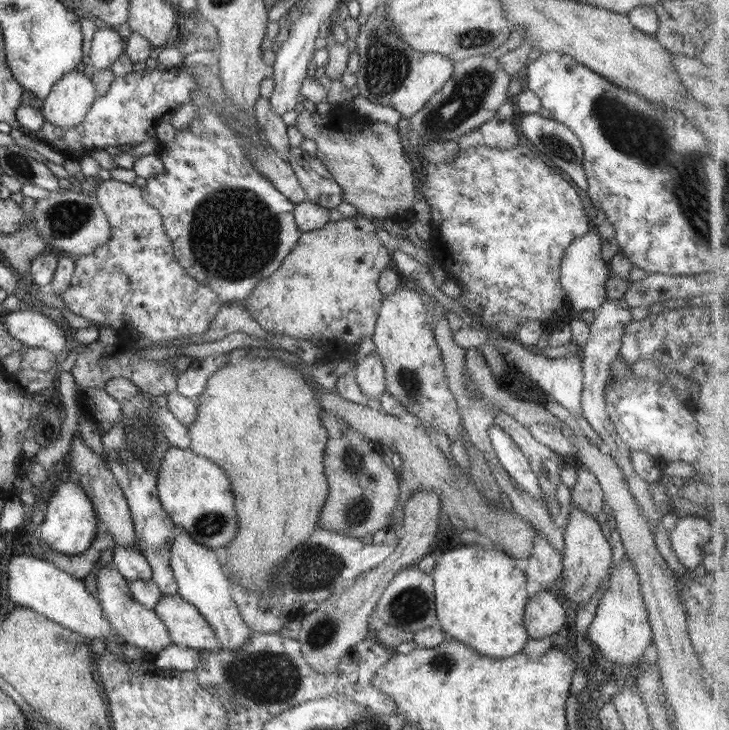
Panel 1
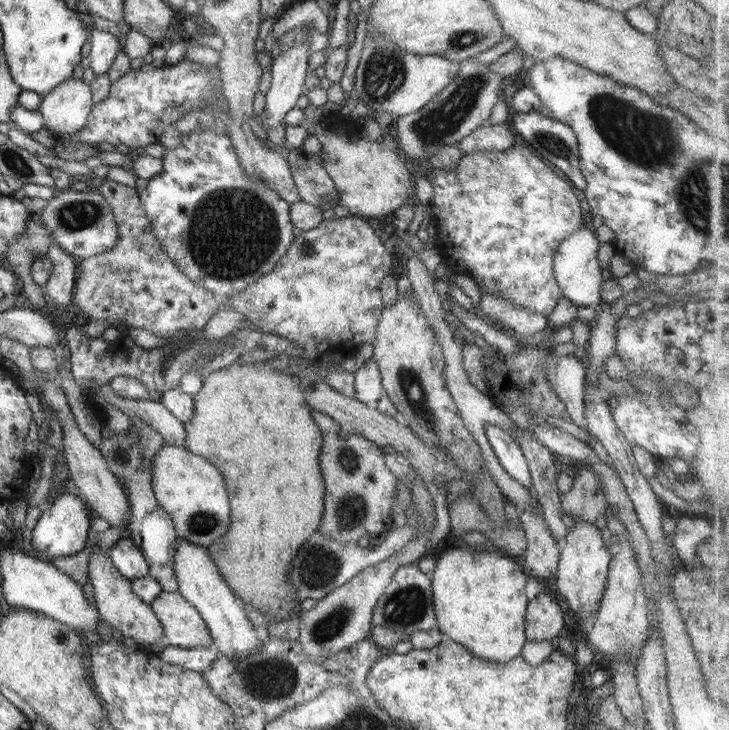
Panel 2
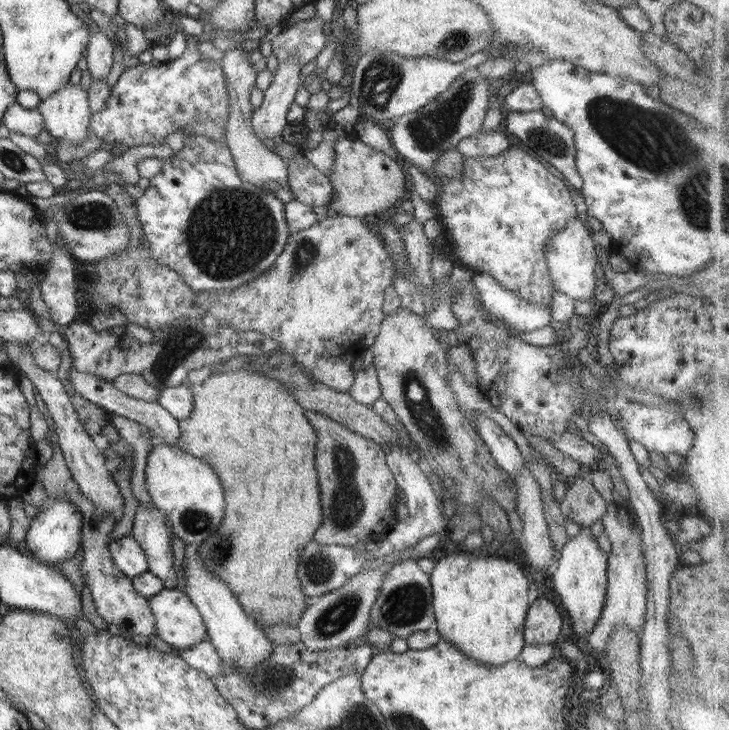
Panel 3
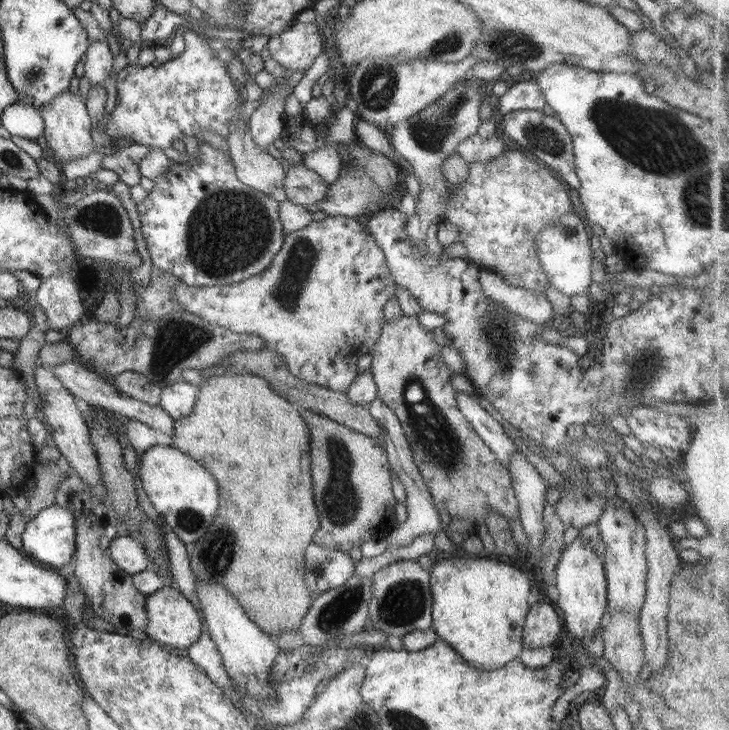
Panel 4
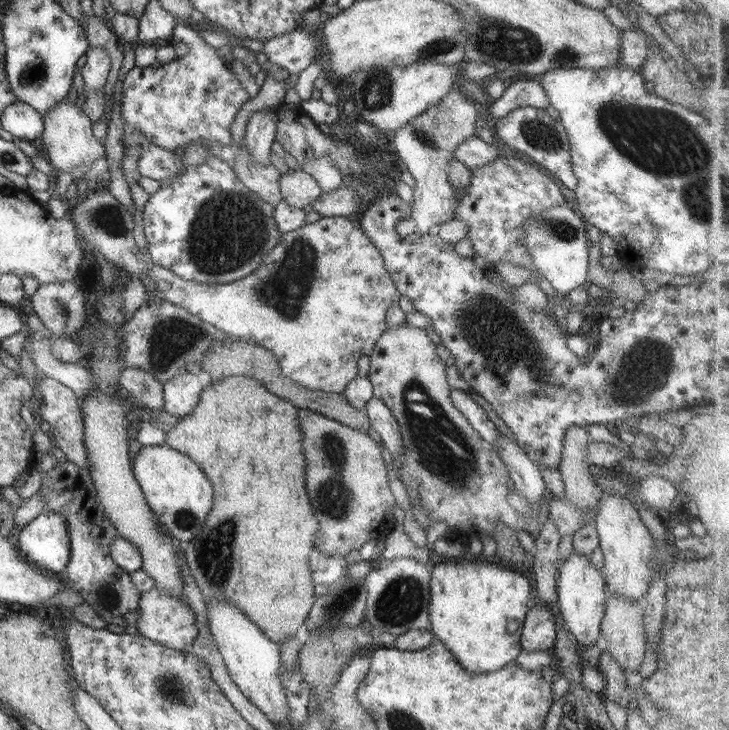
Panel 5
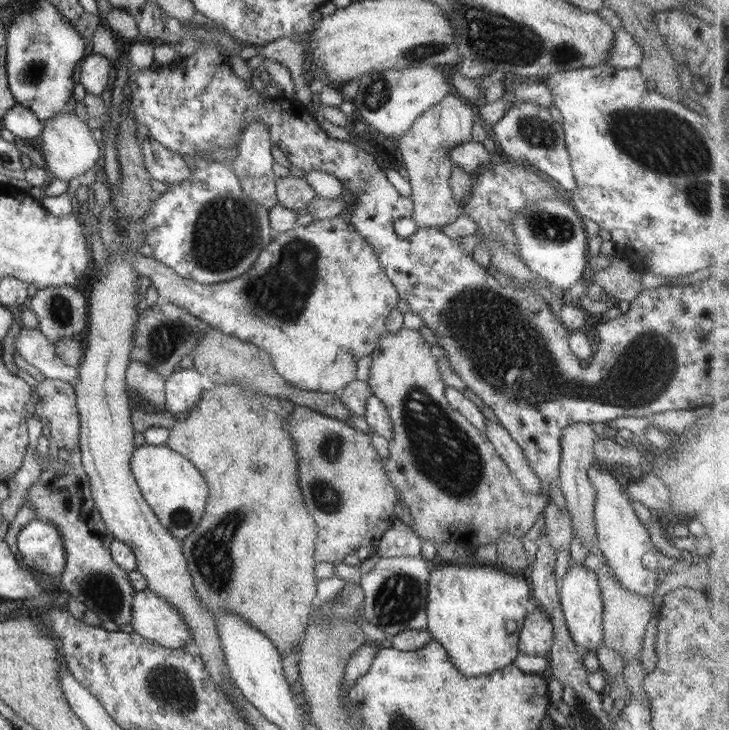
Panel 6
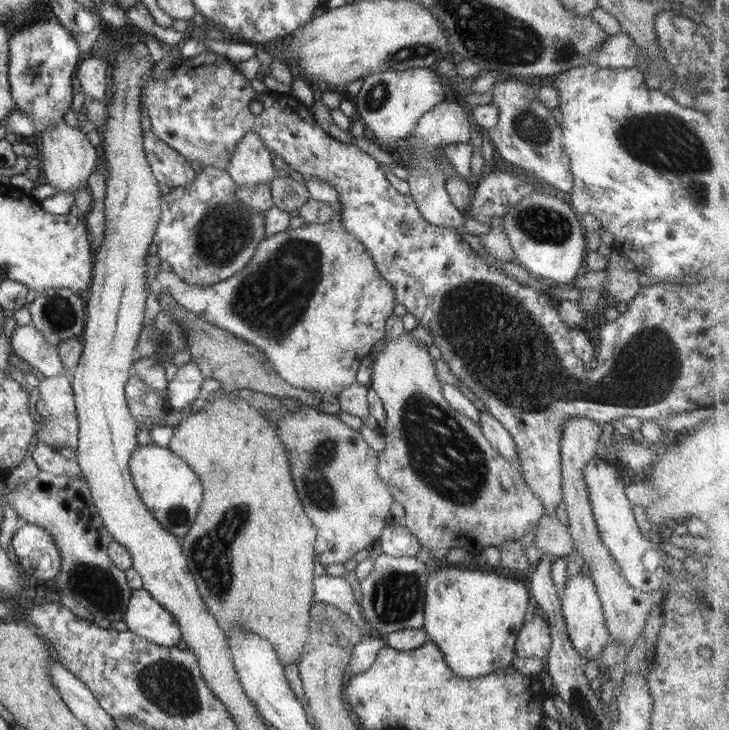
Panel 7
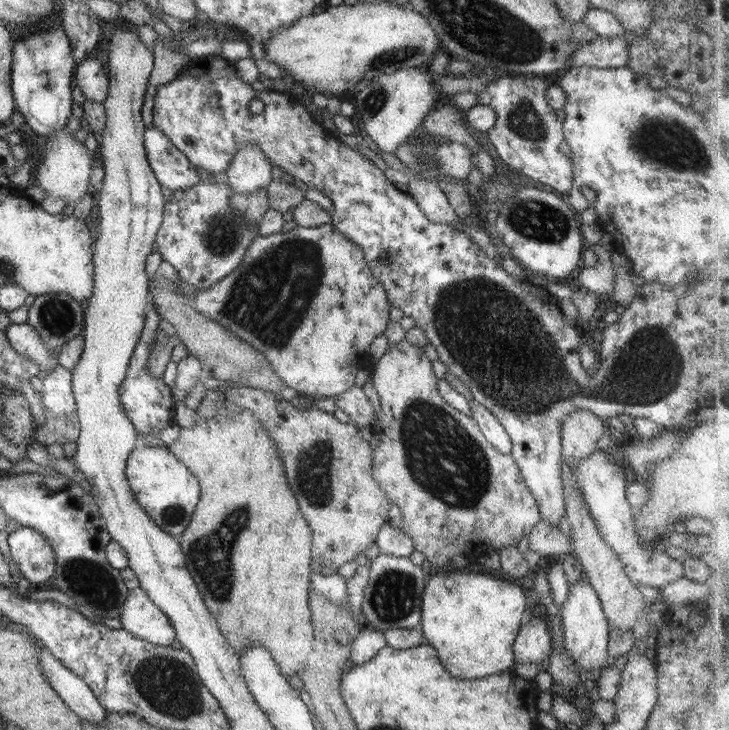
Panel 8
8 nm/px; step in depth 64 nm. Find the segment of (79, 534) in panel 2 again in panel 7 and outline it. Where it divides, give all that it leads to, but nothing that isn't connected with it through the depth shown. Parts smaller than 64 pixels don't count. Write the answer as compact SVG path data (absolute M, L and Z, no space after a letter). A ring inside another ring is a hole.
M28 523L20 525L11 537L11 544L22 572L38 580L50 580L60 572L60 551L44 528Z

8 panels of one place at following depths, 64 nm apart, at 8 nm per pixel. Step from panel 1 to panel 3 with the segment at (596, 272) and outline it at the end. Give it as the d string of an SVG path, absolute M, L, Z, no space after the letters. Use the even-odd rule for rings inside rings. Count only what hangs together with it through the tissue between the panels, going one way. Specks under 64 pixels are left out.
M570 220L566 228L558 230L558 234L549 238L543 250L550 278L556 290L567 294L575 301L587 300L592 302L595 300L595 286L599 280L596 280L594 274L594 268L598 262L594 251L596 241L593 235L593 232L590 232L580 220Z

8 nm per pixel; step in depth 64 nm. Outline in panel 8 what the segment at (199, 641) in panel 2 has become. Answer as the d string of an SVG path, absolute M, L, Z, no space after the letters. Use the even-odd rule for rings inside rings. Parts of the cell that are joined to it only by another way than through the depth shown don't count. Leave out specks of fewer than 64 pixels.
M134 588L128 592L118 619L122 629L136 638L158 646L176 645L174 627L142 588Z

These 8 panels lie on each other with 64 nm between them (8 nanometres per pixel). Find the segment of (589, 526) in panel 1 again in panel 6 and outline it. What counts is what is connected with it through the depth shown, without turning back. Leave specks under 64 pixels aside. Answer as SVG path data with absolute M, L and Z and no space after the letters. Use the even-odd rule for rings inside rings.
M584 563L570 566L568 572L564 574L559 584L559 602L565 616L567 630L572 636L572 640L583 652L595 652L604 643L602 630L603 603L600 585L598 585L597 572L588 570Z

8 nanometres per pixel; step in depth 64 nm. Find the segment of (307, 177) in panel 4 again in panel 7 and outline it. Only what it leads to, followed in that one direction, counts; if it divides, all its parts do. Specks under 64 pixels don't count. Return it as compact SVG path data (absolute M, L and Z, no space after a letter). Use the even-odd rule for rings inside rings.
M275 176L271 180L273 206L290 213L299 210L306 202L310 202L306 186L294 181L292 177Z

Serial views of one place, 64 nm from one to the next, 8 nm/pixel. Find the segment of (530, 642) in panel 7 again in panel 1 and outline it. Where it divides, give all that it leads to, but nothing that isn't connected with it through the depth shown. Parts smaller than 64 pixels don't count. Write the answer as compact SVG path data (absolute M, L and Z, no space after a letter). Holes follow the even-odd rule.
M540 591L530 597L523 616L524 627L530 639L552 636L564 626L564 608L560 600L547 591Z

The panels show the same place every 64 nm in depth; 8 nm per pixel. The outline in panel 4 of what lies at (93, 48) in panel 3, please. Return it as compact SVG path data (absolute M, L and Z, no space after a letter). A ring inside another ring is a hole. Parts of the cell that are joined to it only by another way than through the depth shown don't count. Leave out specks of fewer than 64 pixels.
M107 41L90 43L86 51L84 77L88 78L91 86L102 86L106 78L110 77L113 62L114 56L108 47Z

